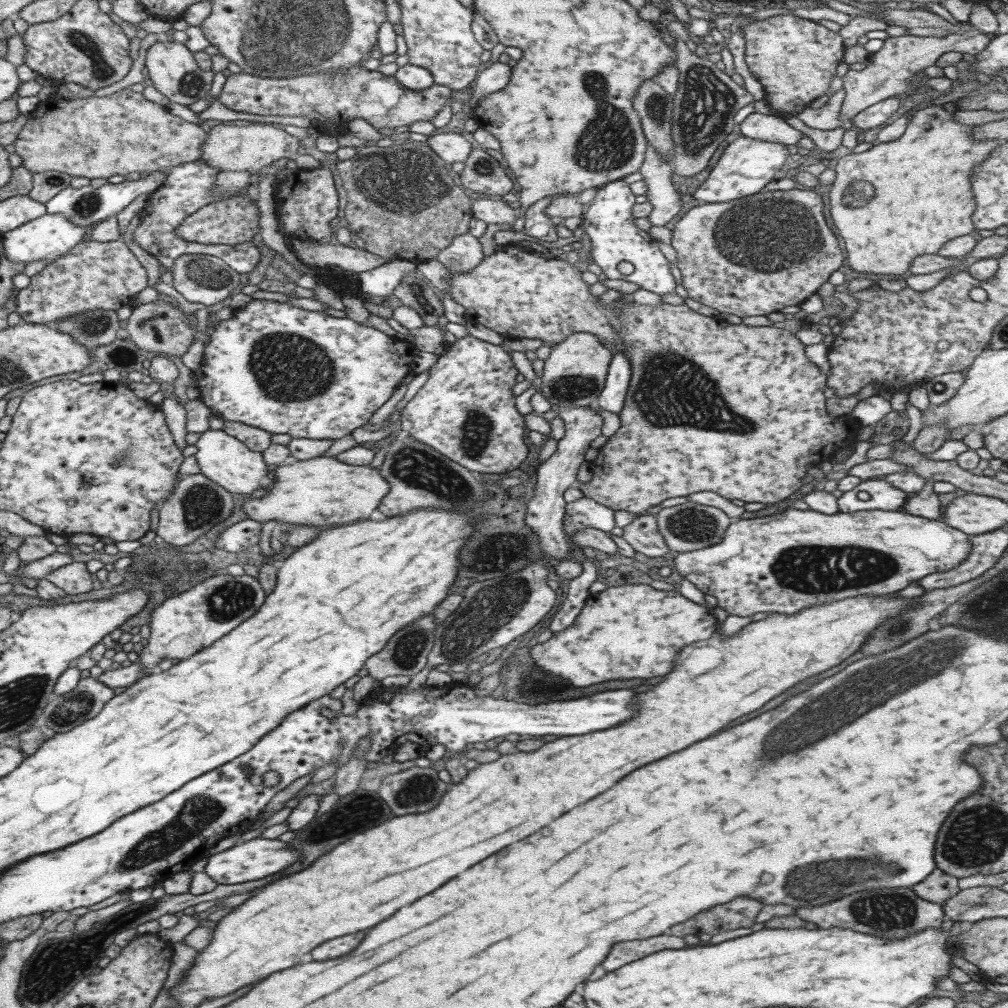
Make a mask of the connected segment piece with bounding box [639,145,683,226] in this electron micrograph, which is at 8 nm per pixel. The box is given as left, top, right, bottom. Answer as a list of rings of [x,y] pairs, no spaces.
[[[648,145],[639,168],[646,183],[646,198],[654,206],[648,221],[652,226],[666,226],[682,210],[682,195],[672,185],[672,164]]]

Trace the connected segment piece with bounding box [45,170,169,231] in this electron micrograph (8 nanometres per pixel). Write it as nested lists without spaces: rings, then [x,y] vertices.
[[[159,170],[140,179],[125,180],[118,184],[107,183],[99,188],[93,188],[92,185],[82,188],[68,187],[55,194],[48,202],[45,202],[47,214],[62,215],[70,223],[84,229],[89,228],[90,231],[98,223],[108,220],[125,210],[139,194],[153,193],[166,180],[168,174],[168,170]]]

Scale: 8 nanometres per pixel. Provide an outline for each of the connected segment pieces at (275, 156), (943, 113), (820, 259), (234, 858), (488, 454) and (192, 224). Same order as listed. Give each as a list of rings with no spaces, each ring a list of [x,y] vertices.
[[[254,123],[248,126],[231,124],[218,125],[207,133],[206,142],[202,144],[202,158],[199,160],[218,172],[247,170],[256,178],[259,170],[271,165],[280,158],[291,159],[298,155],[299,140],[286,133],[282,126]]]
[[[932,105],[932,106],[928,106],[928,107],[927,107],[927,108],[924,108],[924,109],[922,109],[922,110],[920,110],[920,111],[918,111],[918,112],[916,112],[916,113],[915,113],[915,115],[914,115],[914,118],[912,118],[912,119],[910,119],[910,120],[909,120],[909,123],[908,123],[908,124],[907,124],[907,127],[906,127],[906,130],[905,130],[905,132],[904,132],[904,134],[902,134],[902,136],[900,136],[900,138],[898,138],[898,140],[892,140],[892,142],[882,142],[882,143],[879,143],[879,142],[876,142],[876,143],[875,143],[875,145],[874,145],[874,147],[873,147],[873,148],[870,148],[870,150],[866,150],[866,152],[860,152],[860,153],[850,153],[850,154],[848,154],[848,155],[845,155],[845,156],[843,156],[843,157],[840,157],[840,158],[839,158],[839,159],[838,159],[838,160],[837,160],[837,161],[834,161],[834,163],[833,163],[833,164],[832,164],[832,166],[833,166],[833,167],[834,167],[834,169],[835,169],[835,171],[836,171],[836,178],[835,178],[835,180],[834,180],[834,183],[832,183],[832,184],[831,184],[831,185],[832,185],[832,187],[831,187],[831,191],[830,191],[830,192],[829,192],[829,194],[828,194],[828,198],[830,198],[830,216],[832,216],[832,220],[833,220],[833,221],[834,221],[834,224],[835,224],[835,225],[836,225],[836,228],[838,228],[838,234],[840,234],[840,236],[842,236],[842,240],[845,240],[845,242],[844,242],[844,248],[846,248],[846,254],[848,254],[848,257],[847,257],[847,260],[848,260],[848,262],[849,262],[849,263],[850,263],[850,266],[851,266],[851,268],[852,268],[852,270],[855,270],[855,271],[856,271],[856,272],[866,272],[866,273],[868,273],[868,274],[876,274],[876,273],[878,273],[878,274],[894,274],[894,276],[902,276],[902,274],[906,274],[906,272],[908,272],[908,270],[909,270],[909,266],[910,266],[910,265],[911,265],[911,262],[912,262],[912,261],[913,261],[913,260],[914,260],[914,259],[915,259],[915,258],[916,258],[916,257],[917,257],[917,256],[922,256],[922,255],[923,255],[923,254],[937,254],[937,252],[938,252],[938,250],[940,250],[940,249],[941,249],[941,246],[944,246],[944,245],[945,245],[945,244],[946,244],[946,242],[948,242],[948,241],[949,241],[949,240],[952,240],[952,239],[953,239],[953,238],[958,238],[958,237],[961,237],[961,236],[962,236],[962,235],[970,235],[970,234],[972,234],[972,233],[973,233],[973,232],[975,232],[975,229],[976,229],[976,228],[975,228],[975,226],[974,226],[974,223],[973,223],[973,222],[972,222],[972,215],[974,215],[974,207],[976,207],[976,204],[974,204],[974,203],[975,203],[975,202],[974,202],[974,200],[975,200],[975,198],[974,198],[974,191],[973,191],[973,190],[972,190],[972,185],[971,185],[971,178],[972,178],[972,172],[974,172],[974,166],[978,166],[978,164],[980,164],[980,162],[983,162],[983,160],[986,160],[986,158],[988,158],[988,157],[989,157],[989,156],[990,156],[990,155],[991,155],[991,154],[992,154],[992,153],[994,153],[994,150],[996,150],[996,149],[998,149],[998,146],[999,146],[999,144],[1004,144],[1004,143],[999,143],[999,142],[998,142],[998,140],[992,140],[992,142],[990,142],[990,140],[988,140],[988,142],[979,142],[979,143],[974,143],[974,140],[972,140],[972,132],[973,132],[973,130],[975,130],[975,126],[974,126],[974,125],[962,125],[962,124],[959,124],[959,123],[955,123],[955,122],[956,122],[956,120],[955,120],[955,119],[954,119],[954,118],[952,118],[952,117],[954,117],[954,114],[953,114],[953,112],[954,112],[954,111],[955,111],[955,109],[954,109],[954,107],[953,107],[953,106],[950,106],[950,107],[947,107],[947,106],[946,106],[946,107],[945,107],[945,106],[935,106],[935,105]]]
[[[797,187],[794,189],[782,191],[762,190],[752,196],[730,200],[728,202],[714,202],[711,204],[696,204],[694,208],[686,212],[680,221],[676,224],[672,233],[671,243],[677,254],[677,266],[682,273],[682,285],[688,292],[689,297],[697,300],[710,308],[716,308],[718,312],[726,314],[735,314],[744,318],[746,316],[766,316],[770,312],[778,312],[786,306],[796,306],[803,303],[817,290],[828,283],[830,274],[838,270],[844,264],[844,254],[838,245],[836,235],[832,233],[823,214],[824,203],[822,197],[810,190],[810,188]]]
[[[256,837],[248,841],[238,842],[236,845],[218,852],[208,855],[208,861],[205,866],[205,873],[210,875],[218,884],[231,885],[259,878],[270,876],[278,876],[282,869],[288,869],[293,862],[300,860],[301,852],[289,845],[288,842],[277,839],[266,839]]]
[[[473,335],[458,338],[447,346],[445,356],[439,357],[430,370],[430,377],[416,395],[404,407],[398,430],[410,433],[416,441],[437,450],[444,457],[461,464],[479,476],[498,477],[518,468],[528,456],[524,443],[524,419],[516,409],[512,387],[517,383],[518,369],[508,348],[488,343]]]
[[[234,195],[214,201],[184,219],[174,232],[177,237],[200,245],[236,246],[252,240],[260,231],[260,210],[249,195]]]

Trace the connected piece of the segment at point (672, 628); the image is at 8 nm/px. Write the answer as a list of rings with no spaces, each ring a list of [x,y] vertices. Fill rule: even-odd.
[[[650,585],[614,586],[604,592],[591,594],[586,599],[582,614],[566,630],[554,633],[544,643],[533,642],[531,652],[536,664],[550,674],[560,674],[572,682],[572,686],[584,688],[606,680],[643,680],[652,676],[664,676],[672,670],[674,656],[682,646],[707,641],[715,632],[717,619],[712,610],[684,598],[678,590],[655,590]]]

